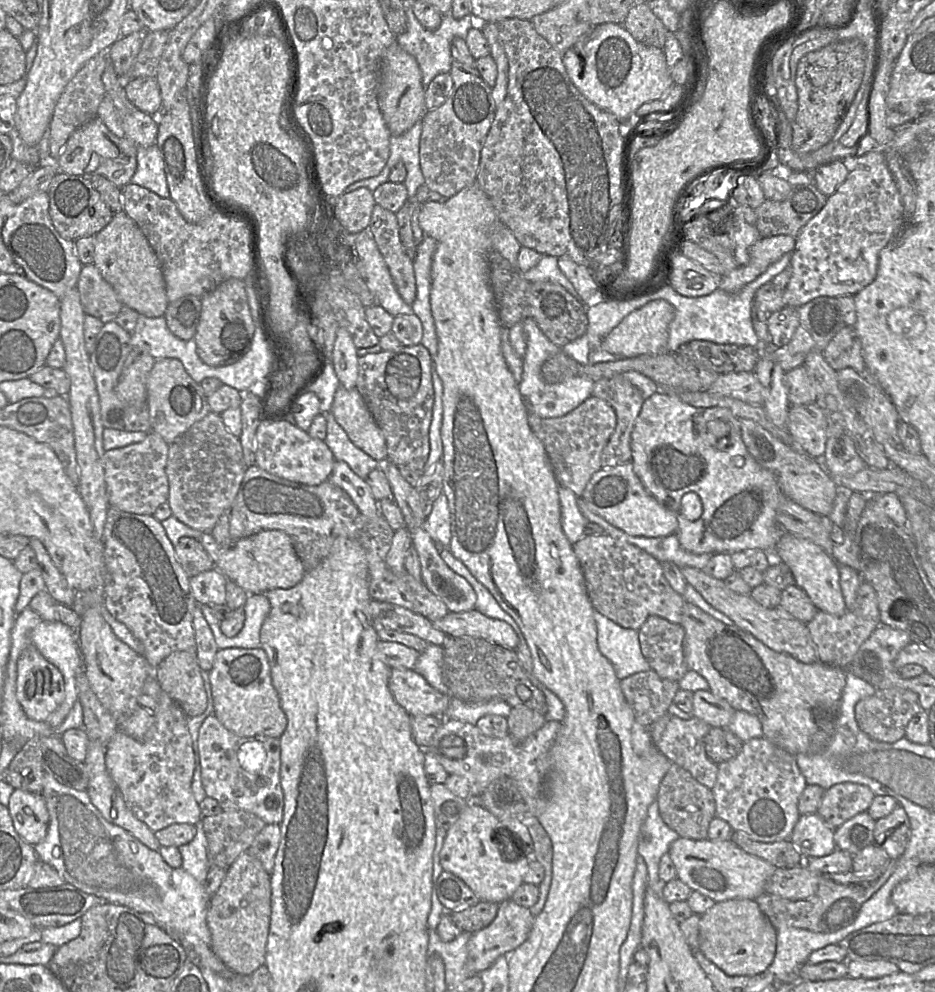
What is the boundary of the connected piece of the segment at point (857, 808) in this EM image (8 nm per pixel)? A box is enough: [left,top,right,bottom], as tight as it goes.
[817,783,875,829]

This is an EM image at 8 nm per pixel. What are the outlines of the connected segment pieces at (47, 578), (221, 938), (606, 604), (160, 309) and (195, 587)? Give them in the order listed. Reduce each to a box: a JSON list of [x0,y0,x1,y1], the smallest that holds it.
[[29,537,78,607],[207,853,271,976],[573,535,684,630],[93,210,169,318],[189,569,226,606]]

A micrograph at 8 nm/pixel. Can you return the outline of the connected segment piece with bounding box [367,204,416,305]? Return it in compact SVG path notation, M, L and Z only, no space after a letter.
M375 204L367 229L389 269L399 295L405 303L412 305L416 298L414 265L401 244L396 213Z

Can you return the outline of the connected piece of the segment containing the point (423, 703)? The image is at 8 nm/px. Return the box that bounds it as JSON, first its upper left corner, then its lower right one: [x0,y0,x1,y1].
[388,668,449,717]

